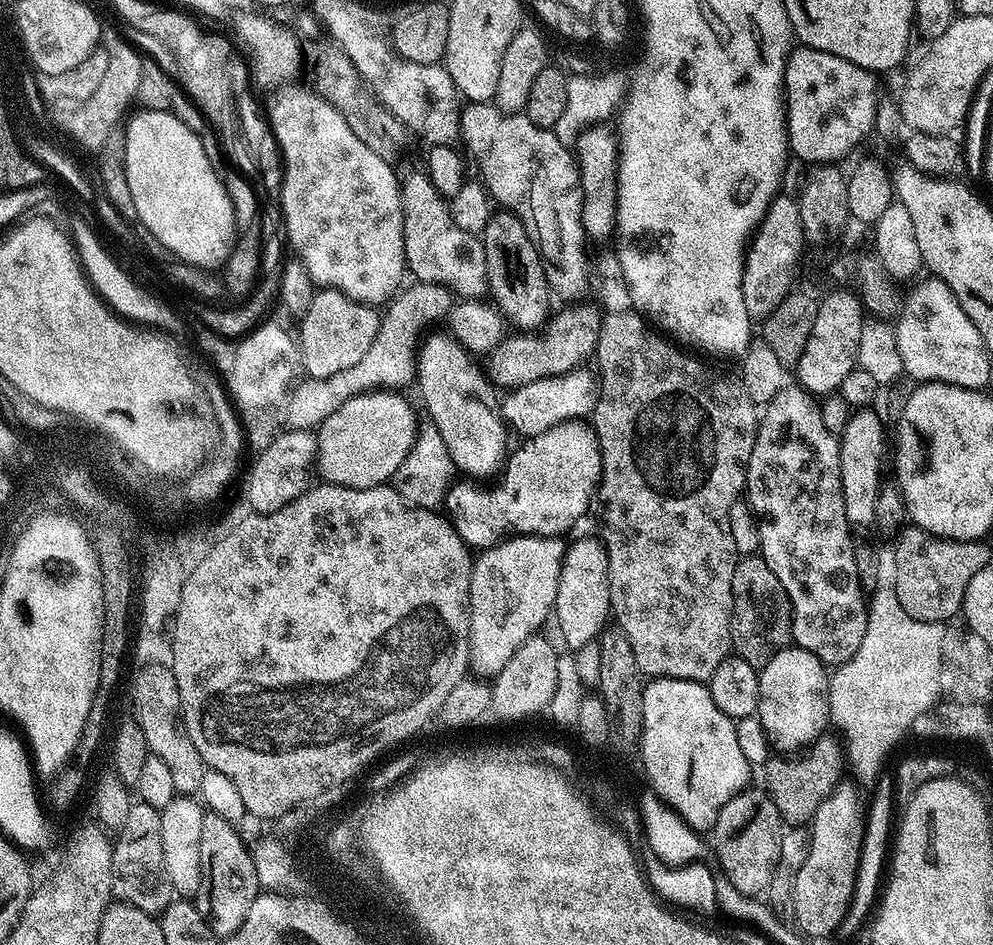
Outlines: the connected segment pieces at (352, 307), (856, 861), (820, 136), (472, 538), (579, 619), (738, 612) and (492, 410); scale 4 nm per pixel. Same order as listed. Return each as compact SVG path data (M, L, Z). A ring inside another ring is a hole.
M320 288L316 297L310 302L310 306L299 317L300 332L298 331L298 343L300 346L300 363L303 371L314 379L330 378L332 374L341 373L361 361L370 344L374 342L375 335L379 332L381 313L373 305L361 304L359 300L350 298L345 292L336 288Z
M841 782L832 796L818 806L810 821L808 838L808 857L802 862L802 870L798 870L794 882L794 898L791 908L804 908L804 924L812 920L812 924L835 924L839 929L852 902L852 893L856 886L856 872L860 868L860 848L864 844L866 812L860 809L860 796L857 785L852 782Z
M803 46L793 47L784 67L782 104L786 109L788 147L805 165L835 165L876 127L877 77L846 58Z
M583 419L562 421L537 436L525 439L524 445L507 457L499 477L500 484L483 488L480 482L453 483L446 497L446 515L464 543L472 550L492 548L502 538L513 534L560 536L576 524L576 519L593 503L596 485L600 483L602 458L596 432Z
M584 538L570 544L565 551L561 561L558 594L555 595L555 606L553 608L554 622L558 624L558 630L569 647L569 651L575 652L586 646L587 642L597 639L604 630L611 617L610 584L608 555L605 554L603 543L599 540Z
M757 554L737 559L732 587L732 646L735 655L759 670L774 658L774 654L792 643L792 603L786 590L782 590L782 582L774 578L763 556Z
M447 331L436 332L433 336L425 335L415 357L415 383L420 383L420 396L428 407L431 427L442 434L442 442L446 442L446 450L450 454L453 465L465 472L468 478L495 477L501 471L506 460L509 429L501 415L501 405L498 403L497 389L494 387L487 371L476 365L477 357L467 352L455 336Z

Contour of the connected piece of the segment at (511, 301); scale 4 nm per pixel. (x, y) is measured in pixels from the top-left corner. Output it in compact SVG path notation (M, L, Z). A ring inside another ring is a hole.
M507 210L493 211L482 233L486 250L488 292L497 308L520 330L536 330L549 319L548 296L550 289L544 273L544 261L526 226Z

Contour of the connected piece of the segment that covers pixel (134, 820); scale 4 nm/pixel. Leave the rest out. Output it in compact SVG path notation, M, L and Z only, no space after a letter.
M133 803L130 814L126 814L126 822L119 829L120 838L116 838L112 846L112 896L153 914L160 914L174 899L163 858L160 814L161 809L154 806Z

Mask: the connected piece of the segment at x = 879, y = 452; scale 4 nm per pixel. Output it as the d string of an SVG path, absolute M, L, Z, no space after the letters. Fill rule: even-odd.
M871 407L855 411L849 418L840 440L840 465L842 466L842 498L846 506L846 518L853 529L873 527L876 524L876 507L882 477L880 467L884 464L884 424Z

